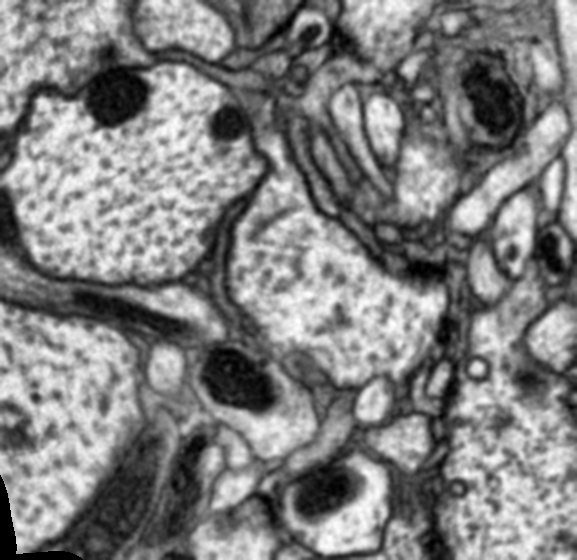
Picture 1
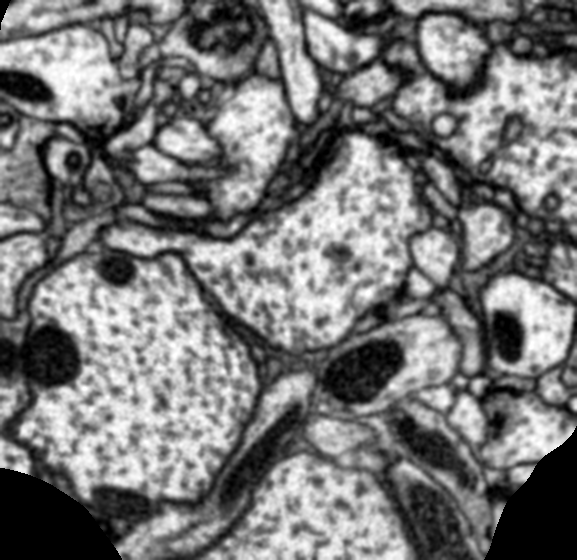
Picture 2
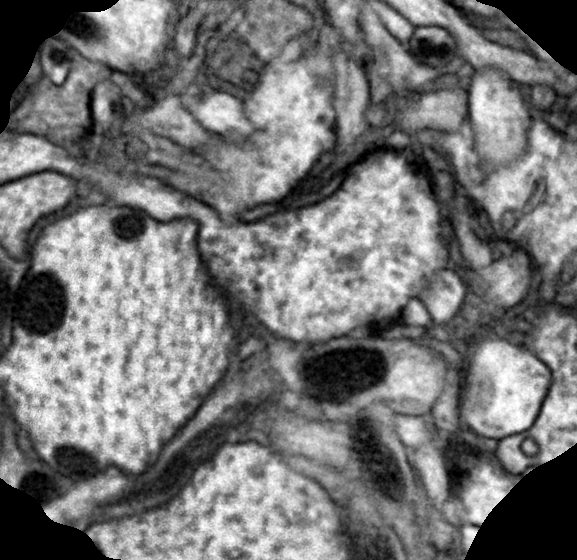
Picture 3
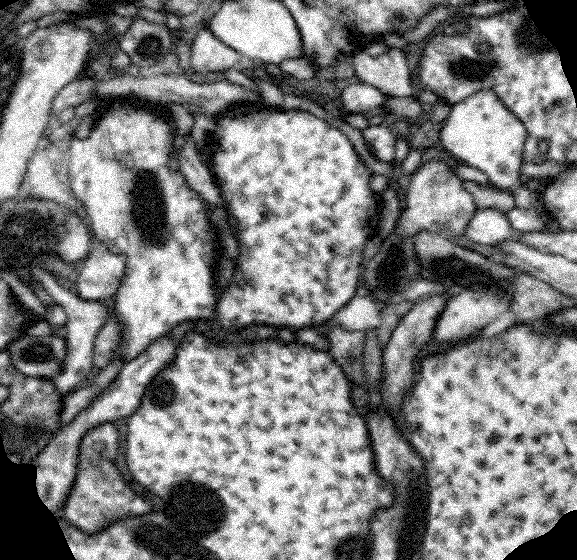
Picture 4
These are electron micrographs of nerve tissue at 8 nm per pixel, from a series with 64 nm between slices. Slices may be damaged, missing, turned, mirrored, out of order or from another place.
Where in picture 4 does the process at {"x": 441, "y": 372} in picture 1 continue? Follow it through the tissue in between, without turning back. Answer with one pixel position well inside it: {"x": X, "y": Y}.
{"x": 359, "y": 97}

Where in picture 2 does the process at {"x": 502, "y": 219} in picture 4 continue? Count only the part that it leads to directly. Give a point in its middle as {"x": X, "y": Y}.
{"x": 441, "y": 398}

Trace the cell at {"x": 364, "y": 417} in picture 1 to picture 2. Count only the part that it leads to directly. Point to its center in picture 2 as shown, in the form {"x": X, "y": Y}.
{"x": 433, "y": 251}

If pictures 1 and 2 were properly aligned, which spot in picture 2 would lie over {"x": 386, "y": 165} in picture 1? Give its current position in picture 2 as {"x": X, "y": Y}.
{"x": 222, "y": 158}

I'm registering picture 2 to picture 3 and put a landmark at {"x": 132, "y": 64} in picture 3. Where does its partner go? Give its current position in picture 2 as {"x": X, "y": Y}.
{"x": 77, "y": 110}

